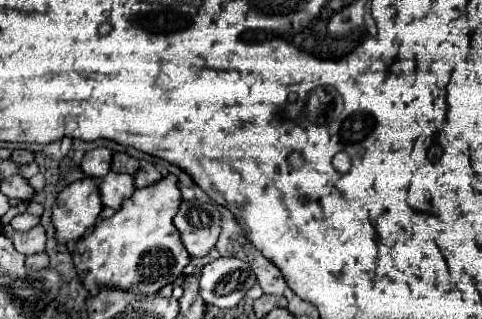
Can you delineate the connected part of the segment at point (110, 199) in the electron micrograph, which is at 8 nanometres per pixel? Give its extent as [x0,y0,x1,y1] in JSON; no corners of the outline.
[100,171,136,211]

